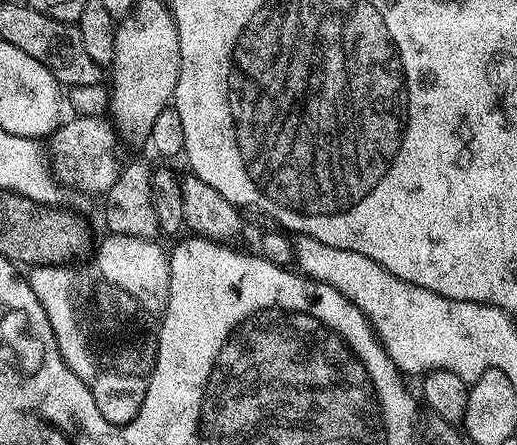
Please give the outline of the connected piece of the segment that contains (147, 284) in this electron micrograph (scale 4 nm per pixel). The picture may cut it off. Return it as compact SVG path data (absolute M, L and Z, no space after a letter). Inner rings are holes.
M104 235L99 249L95 252L95 264L106 283L125 290L136 300L144 313L161 314L167 309L169 302L169 256L159 242L155 240L142 240L128 236Z

